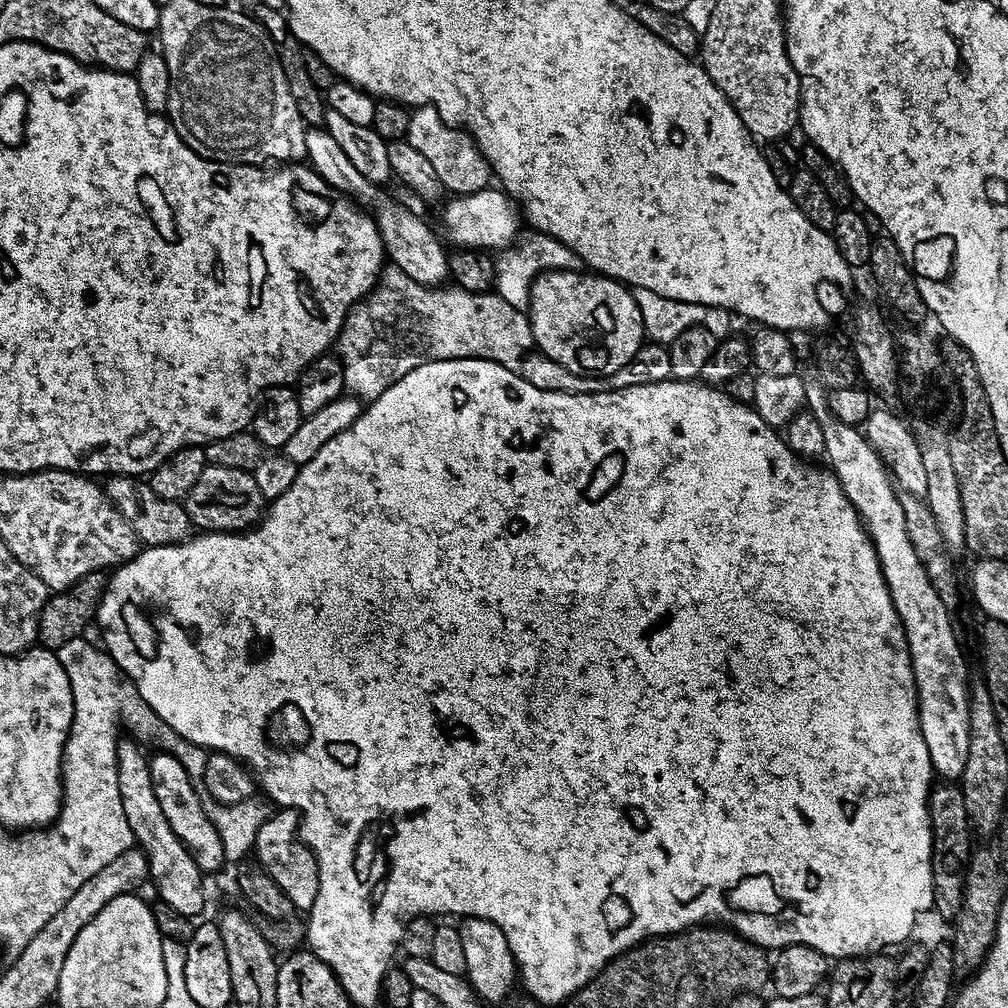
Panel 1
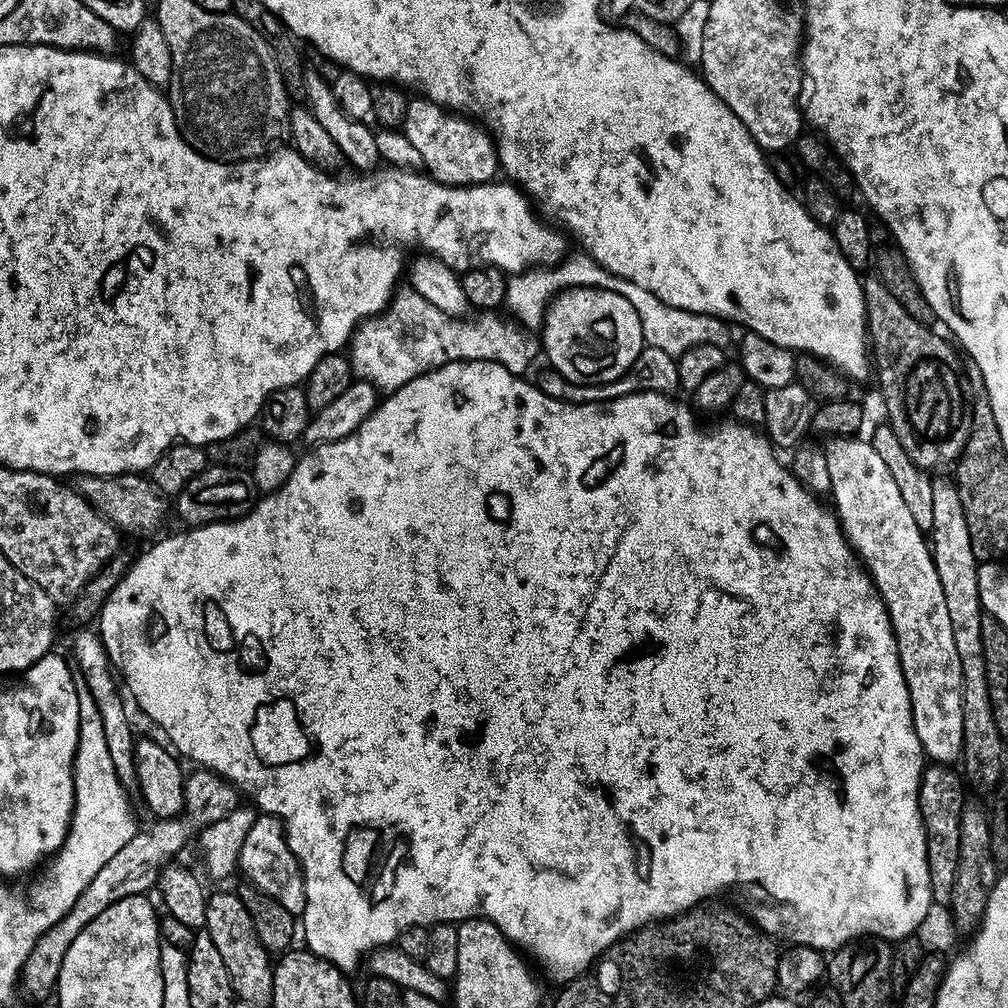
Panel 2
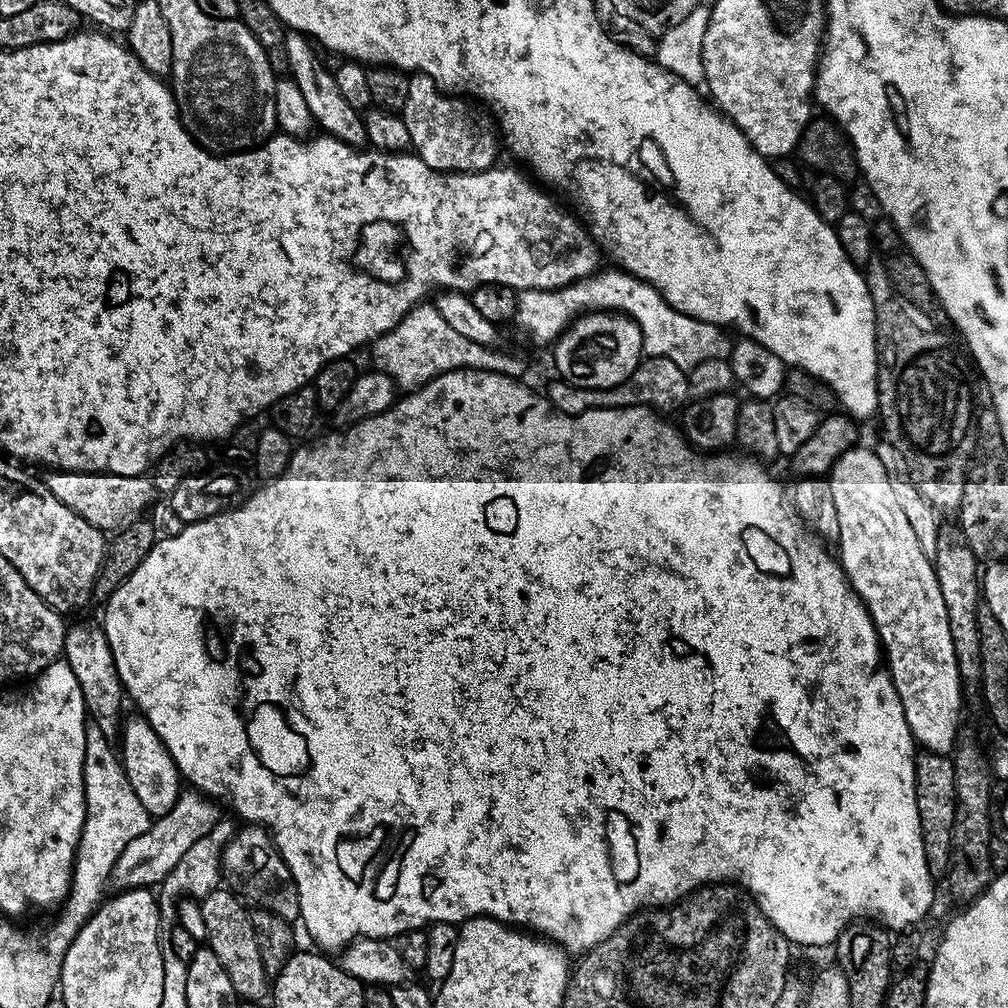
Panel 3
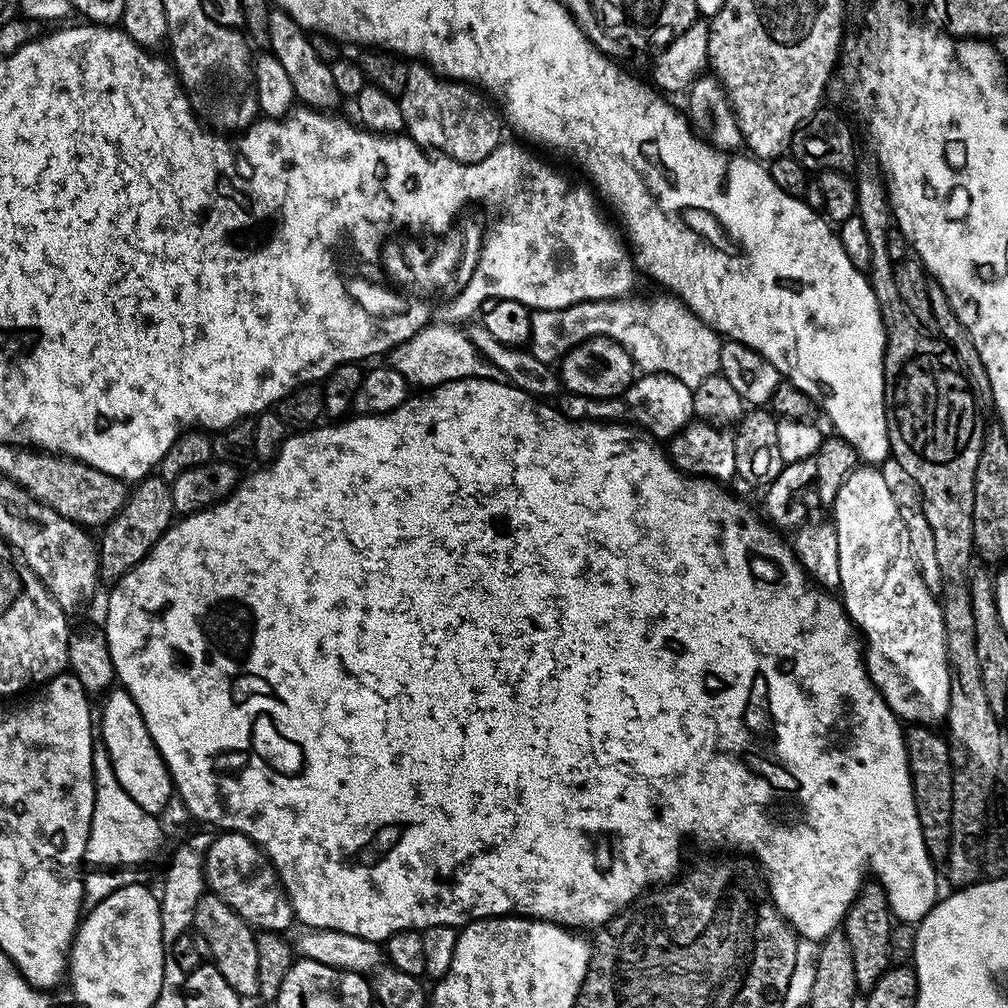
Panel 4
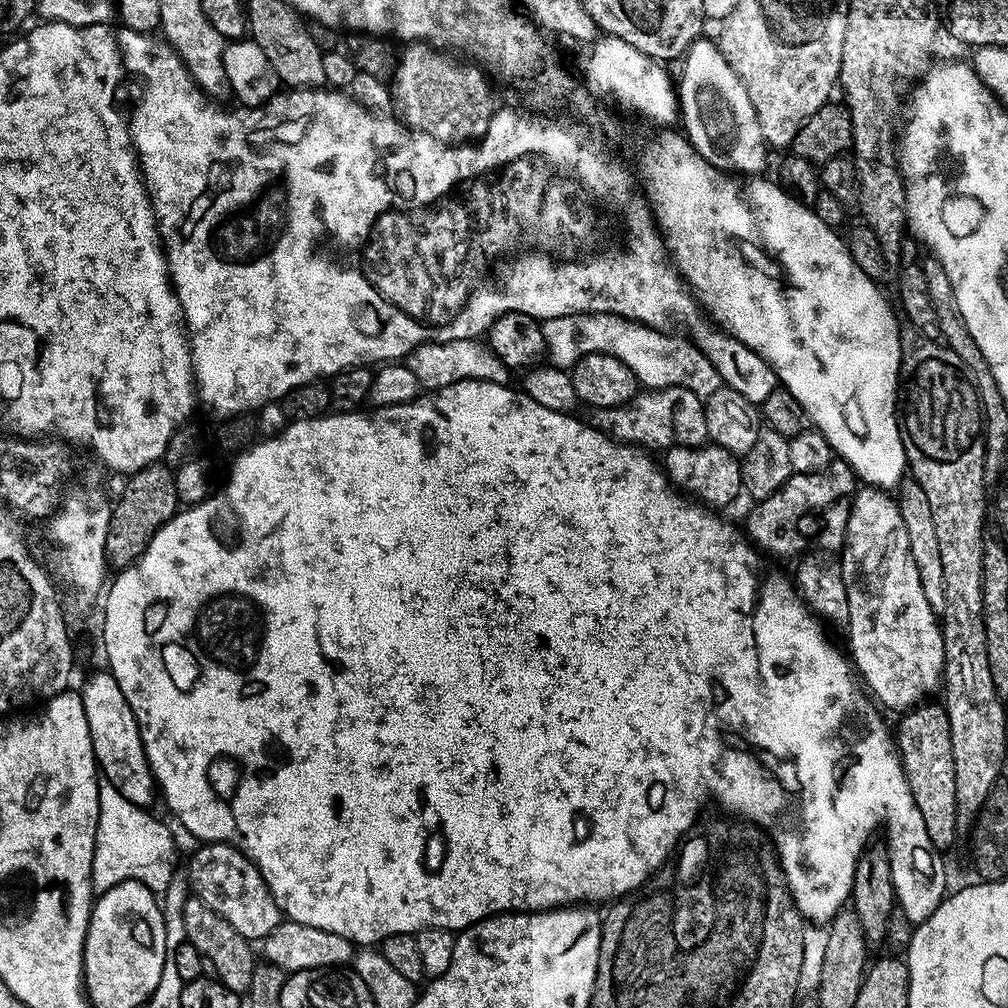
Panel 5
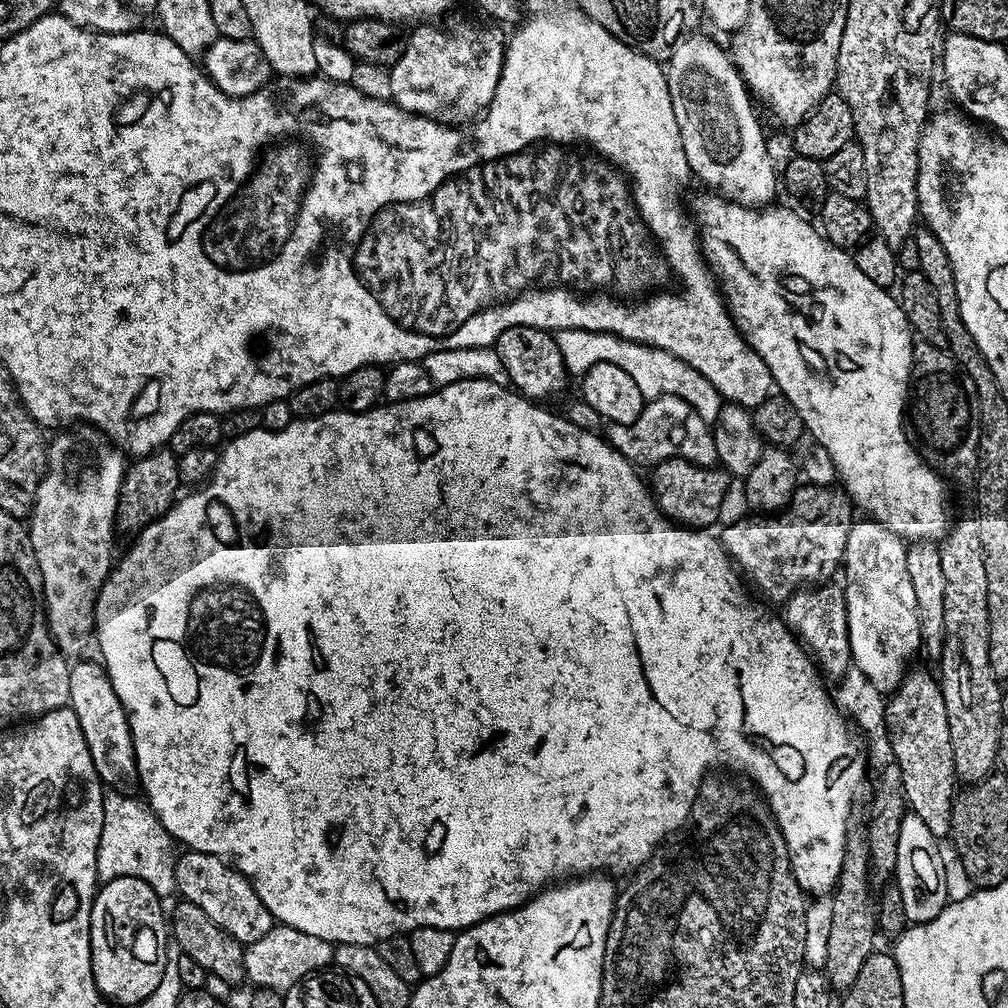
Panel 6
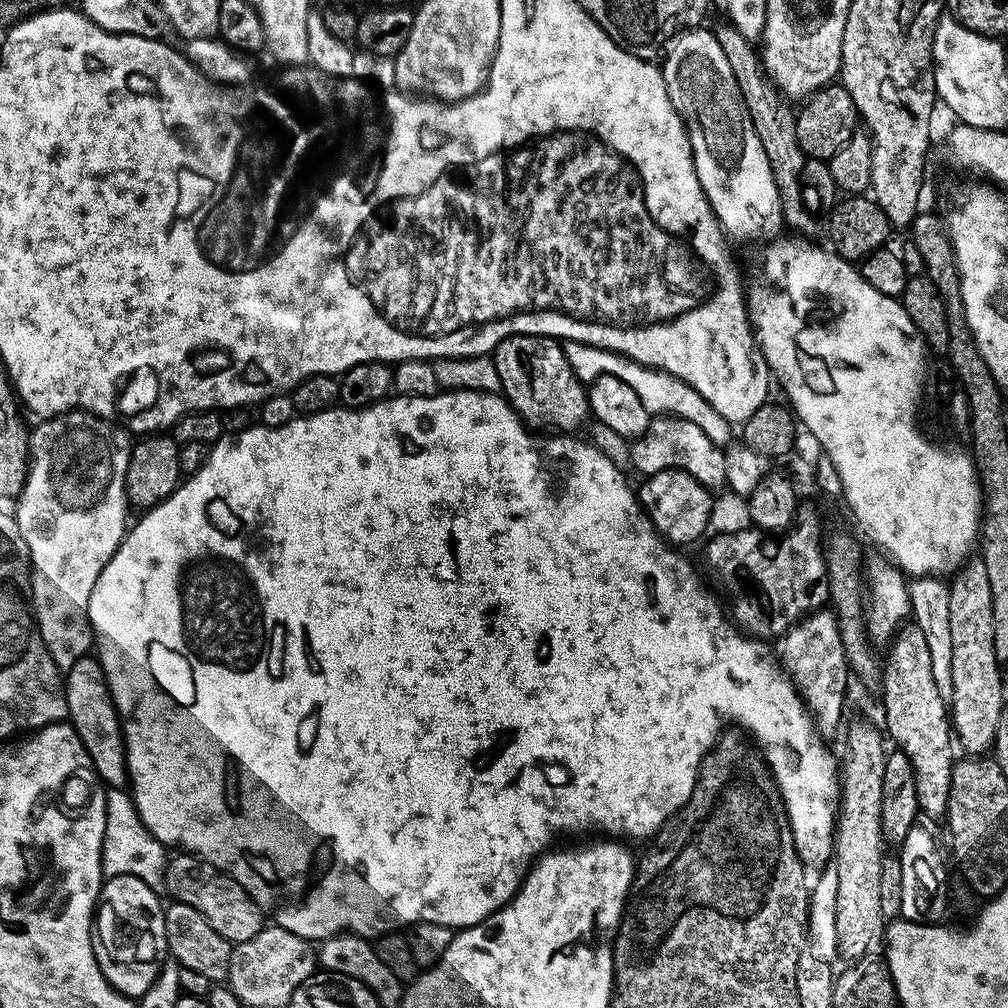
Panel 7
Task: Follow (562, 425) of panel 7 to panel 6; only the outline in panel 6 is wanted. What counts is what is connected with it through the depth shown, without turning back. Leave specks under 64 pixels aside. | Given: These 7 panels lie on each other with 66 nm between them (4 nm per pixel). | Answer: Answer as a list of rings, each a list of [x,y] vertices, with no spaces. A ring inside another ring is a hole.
[[[510,324],[497,331],[494,347],[498,358],[502,358],[502,366],[511,387],[521,396],[537,402],[548,402],[544,400],[550,399],[555,392],[562,391],[564,383],[569,383],[568,371],[562,362],[556,337],[551,331],[525,324]]]

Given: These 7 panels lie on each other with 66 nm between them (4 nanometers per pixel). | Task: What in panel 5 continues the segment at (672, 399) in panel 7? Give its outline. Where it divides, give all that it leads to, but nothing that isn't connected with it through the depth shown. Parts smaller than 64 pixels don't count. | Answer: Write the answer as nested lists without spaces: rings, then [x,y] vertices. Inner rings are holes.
[[[583,312],[582,314],[570,314],[550,318],[541,323],[542,338],[544,339],[544,350],[549,365],[555,368],[570,370],[586,354],[601,352],[618,358],[636,376],[637,381],[645,389],[650,388],[685,388],[701,398],[707,398],[714,394],[722,386],[720,375],[716,368],[706,358],[706,354],[691,339],[683,340],[680,336],[671,336],[673,333],[659,328],[648,328],[636,320],[627,320],[625,316],[615,316],[605,312]]]

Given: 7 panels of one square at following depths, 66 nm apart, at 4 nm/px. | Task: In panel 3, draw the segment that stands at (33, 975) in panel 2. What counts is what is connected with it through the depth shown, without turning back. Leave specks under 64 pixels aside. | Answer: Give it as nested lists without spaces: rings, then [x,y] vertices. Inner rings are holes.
[[[197,789],[182,792],[170,811],[155,817],[146,832],[128,842],[111,870],[109,885],[120,892],[161,885],[191,846],[220,823],[222,813],[218,807],[215,801]]]

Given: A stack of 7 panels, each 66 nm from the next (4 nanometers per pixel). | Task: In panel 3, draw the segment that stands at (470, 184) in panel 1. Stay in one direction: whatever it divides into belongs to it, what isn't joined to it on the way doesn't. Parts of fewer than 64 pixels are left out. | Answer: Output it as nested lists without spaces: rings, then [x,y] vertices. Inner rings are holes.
[[[412,74],[408,81],[410,91],[402,115],[410,130],[411,151],[426,166],[435,172],[484,172],[497,163],[496,151],[502,144],[493,117],[483,107],[441,92],[428,76]]]

